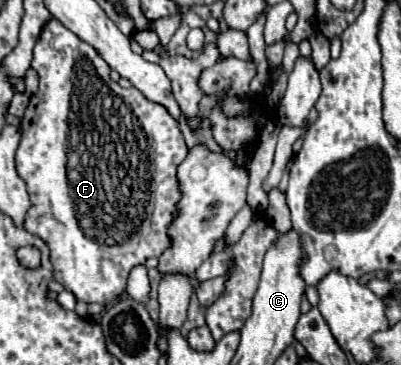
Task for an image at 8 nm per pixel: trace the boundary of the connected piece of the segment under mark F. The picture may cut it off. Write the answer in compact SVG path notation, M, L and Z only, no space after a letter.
M48 19L34 49L32 49L32 67L38 71L40 77L40 89L34 97L30 97L30 103L26 107L26 113L20 121L20 147L16 151L16 171L18 175L26 181L28 193L32 207L26 215L24 229L32 233L34 237L40 237L48 249L50 249L50 263L54 267L54 279L70 293L74 293L76 301L84 303L100 303L108 305L116 301L124 289L126 289L126 279L128 273L134 265L144 263L148 257L160 257L168 247L170 247L170 237L166 237L166 225L170 225L170 217L174 217L174 209L178 203L178 179L176 179L176 169L184 161L188 149L182 139L178 121L168 113L168 109L160 103L154 103L146 99L138 89L124 89L116 81L110 79L110 67L108 63L100 57L100 53L82 41L78 35L74 35L70 29L66 29L58 19Z

